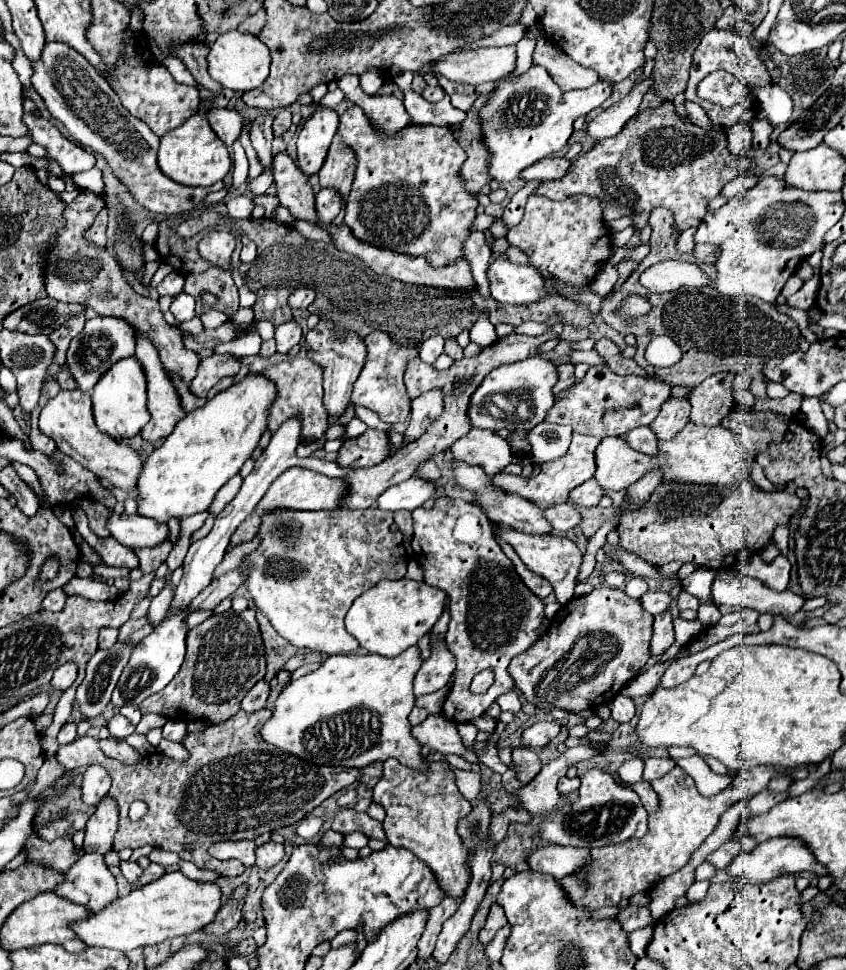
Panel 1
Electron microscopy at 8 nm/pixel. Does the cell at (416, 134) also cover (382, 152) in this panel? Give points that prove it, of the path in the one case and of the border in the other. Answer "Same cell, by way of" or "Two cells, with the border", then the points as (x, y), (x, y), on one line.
Same cell, by way of (398, 142)

